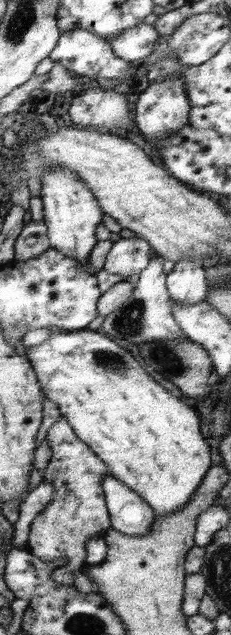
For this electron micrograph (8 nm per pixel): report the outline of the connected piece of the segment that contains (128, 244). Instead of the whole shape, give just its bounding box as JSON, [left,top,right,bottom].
[103,238,152,281]

